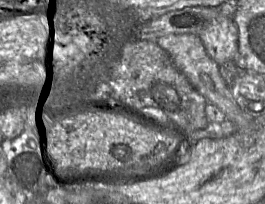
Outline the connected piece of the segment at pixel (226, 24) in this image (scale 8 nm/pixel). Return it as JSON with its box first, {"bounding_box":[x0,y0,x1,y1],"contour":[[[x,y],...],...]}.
{"bounding_box":[198,16,238,66],"contour":[[[218,16],[198,34],[209,56],[220,66],[236,61],[238,53],[238,28],[229,16]]]}

